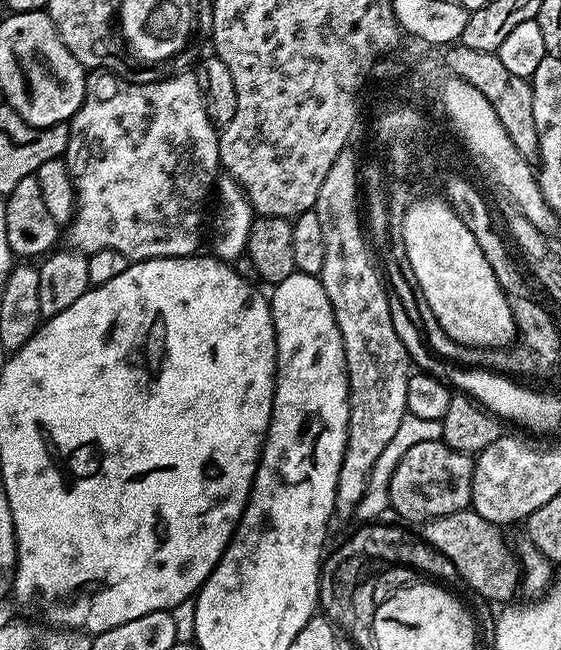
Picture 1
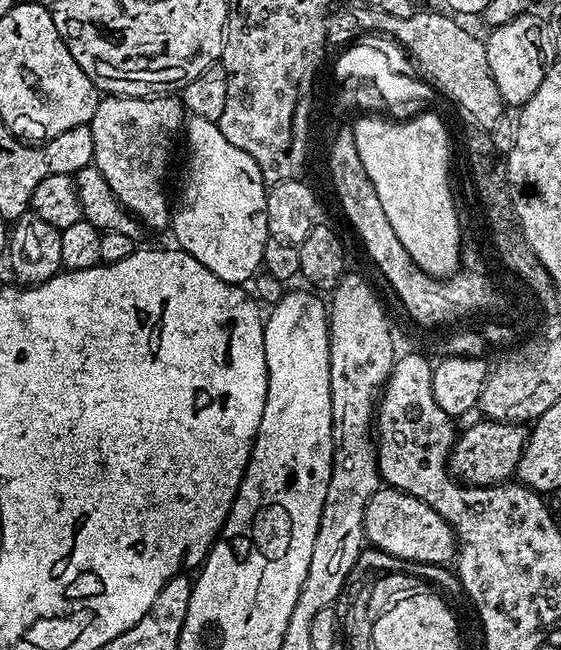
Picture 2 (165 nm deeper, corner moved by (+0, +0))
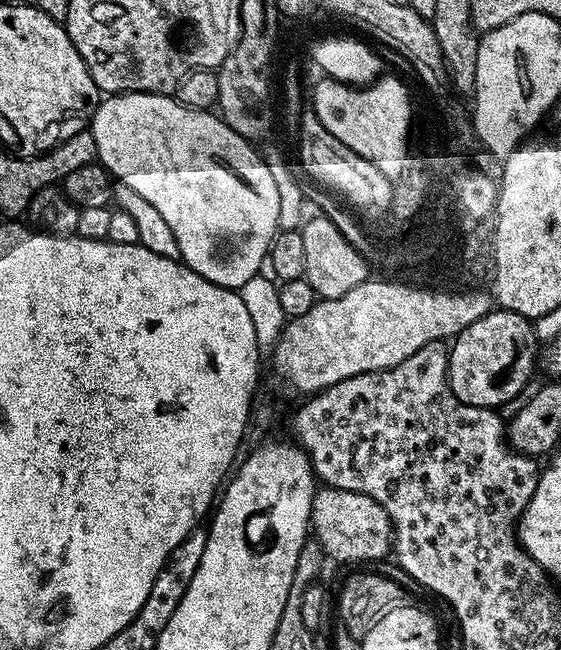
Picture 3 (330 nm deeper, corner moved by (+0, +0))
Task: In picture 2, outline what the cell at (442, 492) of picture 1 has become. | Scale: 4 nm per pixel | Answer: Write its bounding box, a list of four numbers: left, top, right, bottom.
[448,419,529,488]

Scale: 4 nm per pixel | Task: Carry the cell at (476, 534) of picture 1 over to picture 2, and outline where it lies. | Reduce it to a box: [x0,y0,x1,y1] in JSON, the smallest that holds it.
[364,486,458,566]

